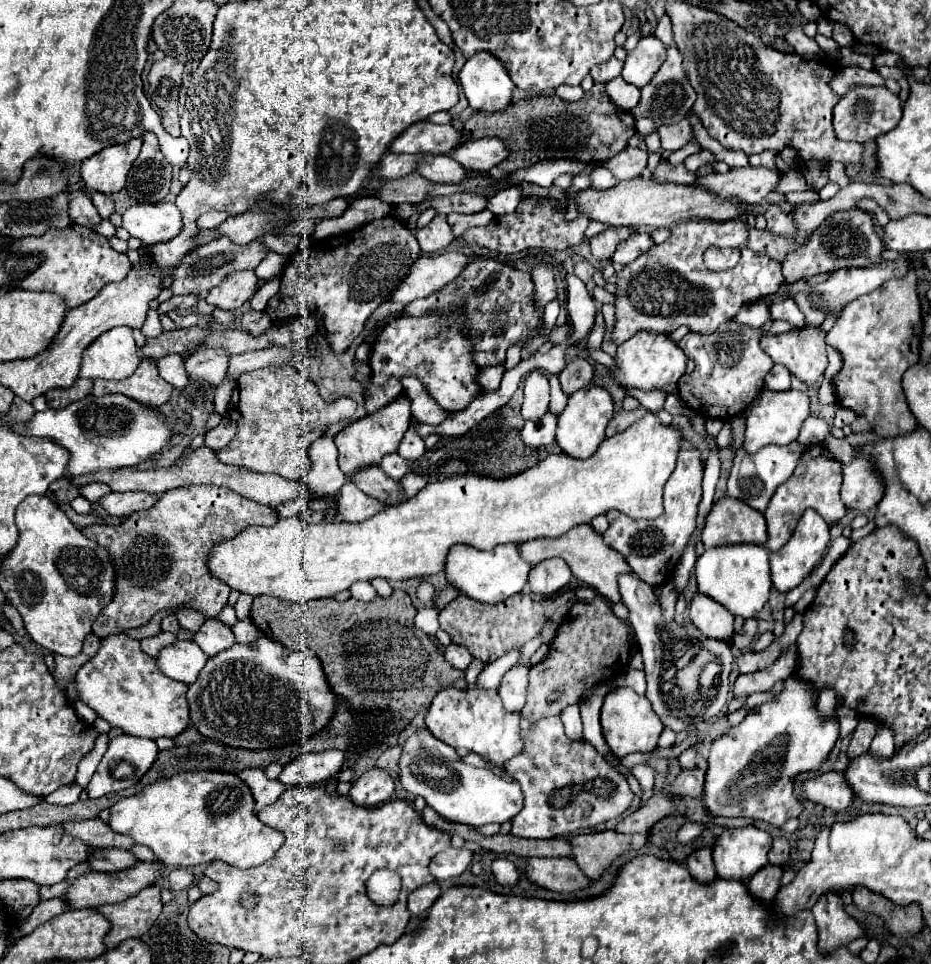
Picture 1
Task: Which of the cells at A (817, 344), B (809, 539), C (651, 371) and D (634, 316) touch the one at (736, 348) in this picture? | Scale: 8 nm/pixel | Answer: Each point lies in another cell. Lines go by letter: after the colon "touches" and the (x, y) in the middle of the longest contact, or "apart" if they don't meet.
A: touches (764, 350)
B: apart
C: touches (682, 350)
D: touches (714, 331)

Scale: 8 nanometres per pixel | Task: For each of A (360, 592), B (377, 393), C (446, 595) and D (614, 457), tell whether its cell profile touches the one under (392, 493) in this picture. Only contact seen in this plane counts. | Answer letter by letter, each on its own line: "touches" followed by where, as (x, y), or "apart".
A: apart
B: apart
C: apart
D: touches (393, 504)

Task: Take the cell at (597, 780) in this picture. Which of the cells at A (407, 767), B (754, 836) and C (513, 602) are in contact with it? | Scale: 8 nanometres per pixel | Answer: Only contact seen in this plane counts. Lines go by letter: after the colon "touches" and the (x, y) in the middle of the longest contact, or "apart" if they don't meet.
A: touches (520, 788)
B: apart
C: apart

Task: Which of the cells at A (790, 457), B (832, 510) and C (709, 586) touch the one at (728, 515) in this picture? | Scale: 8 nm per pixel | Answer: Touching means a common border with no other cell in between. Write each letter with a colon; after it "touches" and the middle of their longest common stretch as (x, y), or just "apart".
A: touches (746, 503)
B: touches (766, 528)
C: touches (736, 544)

